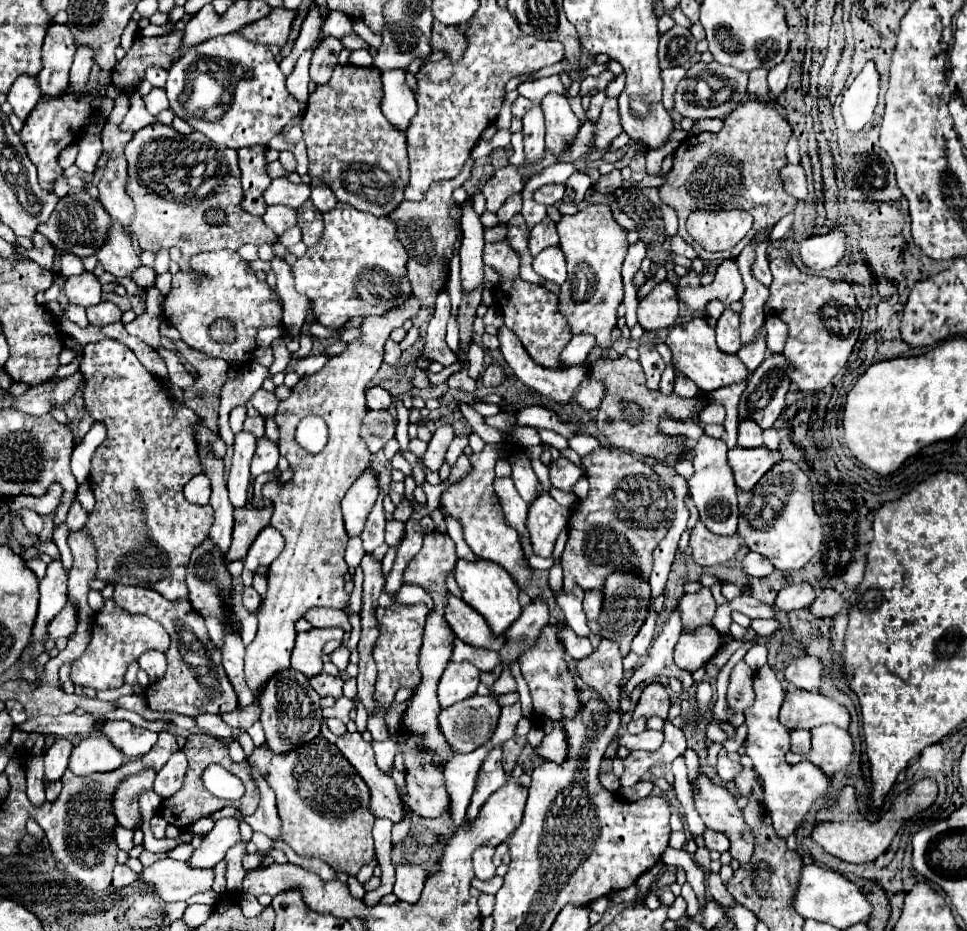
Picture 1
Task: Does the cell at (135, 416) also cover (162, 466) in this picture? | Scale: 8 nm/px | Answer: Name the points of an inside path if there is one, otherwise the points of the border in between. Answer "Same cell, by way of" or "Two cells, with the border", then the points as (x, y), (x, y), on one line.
Same cell, by way of (149, 441)

